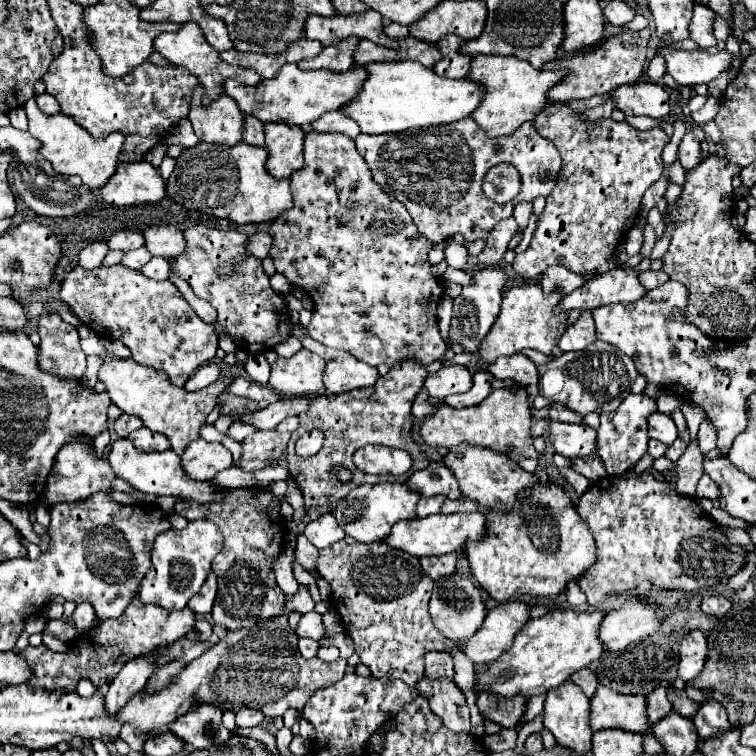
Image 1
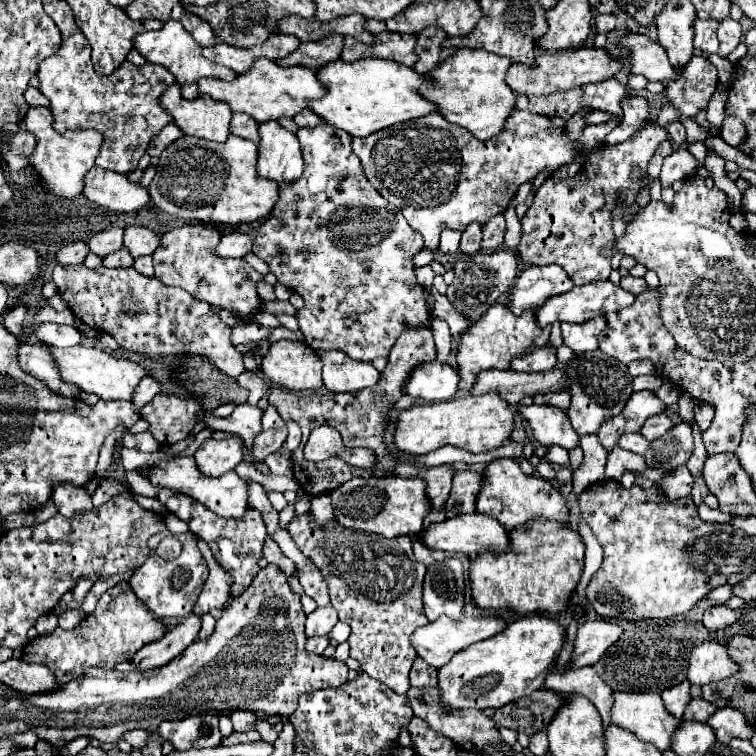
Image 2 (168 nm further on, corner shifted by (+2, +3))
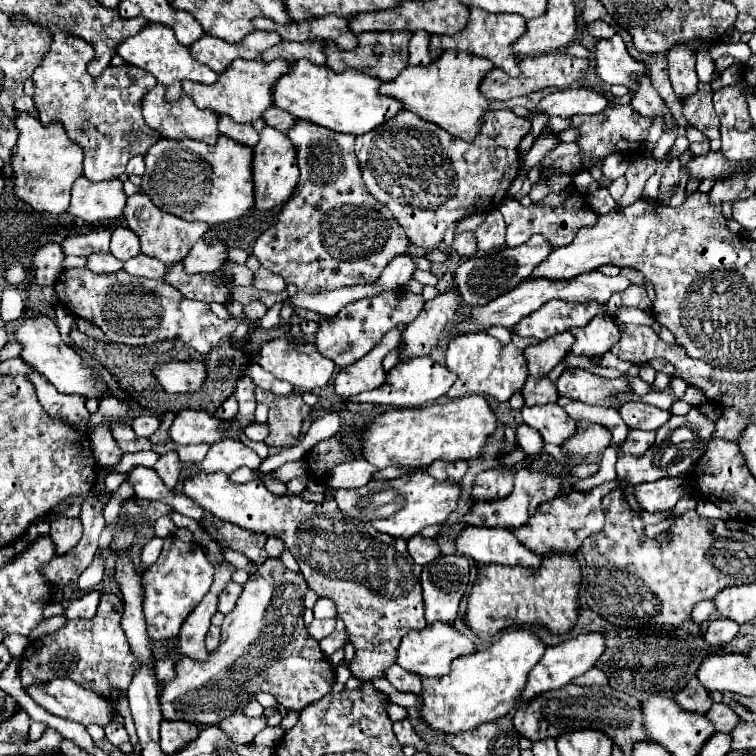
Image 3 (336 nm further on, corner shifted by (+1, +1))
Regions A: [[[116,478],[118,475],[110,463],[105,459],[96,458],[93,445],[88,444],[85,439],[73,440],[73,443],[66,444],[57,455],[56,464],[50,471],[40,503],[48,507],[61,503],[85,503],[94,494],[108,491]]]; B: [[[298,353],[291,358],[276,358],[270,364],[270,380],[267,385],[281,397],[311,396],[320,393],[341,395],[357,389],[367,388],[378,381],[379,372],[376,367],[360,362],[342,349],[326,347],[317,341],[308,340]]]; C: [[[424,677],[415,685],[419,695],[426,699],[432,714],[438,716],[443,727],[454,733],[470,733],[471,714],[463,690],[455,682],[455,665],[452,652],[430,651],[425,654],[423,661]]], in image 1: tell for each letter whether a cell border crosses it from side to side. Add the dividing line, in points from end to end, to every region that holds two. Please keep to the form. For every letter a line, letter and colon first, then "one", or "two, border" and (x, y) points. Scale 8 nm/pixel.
A: one
B: two, border (305, 348), (314, 352), (325, 362), (322, 382), (326, 391)
C: two, border (424, 677), (427, 676), (430, 679), (439, 677), (453, 678)

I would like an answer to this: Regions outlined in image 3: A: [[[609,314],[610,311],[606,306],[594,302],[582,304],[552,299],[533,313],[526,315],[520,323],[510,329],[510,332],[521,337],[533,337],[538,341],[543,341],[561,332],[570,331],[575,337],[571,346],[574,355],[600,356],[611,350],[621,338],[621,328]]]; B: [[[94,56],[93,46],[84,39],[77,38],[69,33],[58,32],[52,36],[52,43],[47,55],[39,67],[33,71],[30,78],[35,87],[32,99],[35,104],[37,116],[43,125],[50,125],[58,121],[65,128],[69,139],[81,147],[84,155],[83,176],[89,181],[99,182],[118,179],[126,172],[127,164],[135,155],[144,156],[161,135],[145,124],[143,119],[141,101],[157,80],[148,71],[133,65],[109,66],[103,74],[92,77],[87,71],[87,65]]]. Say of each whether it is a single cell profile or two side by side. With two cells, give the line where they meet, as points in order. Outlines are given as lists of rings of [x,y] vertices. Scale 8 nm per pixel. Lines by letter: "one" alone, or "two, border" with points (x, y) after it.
A: two, border (608, 315), (606, 313), (597, 313), (584, 326), (569, 330)
B: one

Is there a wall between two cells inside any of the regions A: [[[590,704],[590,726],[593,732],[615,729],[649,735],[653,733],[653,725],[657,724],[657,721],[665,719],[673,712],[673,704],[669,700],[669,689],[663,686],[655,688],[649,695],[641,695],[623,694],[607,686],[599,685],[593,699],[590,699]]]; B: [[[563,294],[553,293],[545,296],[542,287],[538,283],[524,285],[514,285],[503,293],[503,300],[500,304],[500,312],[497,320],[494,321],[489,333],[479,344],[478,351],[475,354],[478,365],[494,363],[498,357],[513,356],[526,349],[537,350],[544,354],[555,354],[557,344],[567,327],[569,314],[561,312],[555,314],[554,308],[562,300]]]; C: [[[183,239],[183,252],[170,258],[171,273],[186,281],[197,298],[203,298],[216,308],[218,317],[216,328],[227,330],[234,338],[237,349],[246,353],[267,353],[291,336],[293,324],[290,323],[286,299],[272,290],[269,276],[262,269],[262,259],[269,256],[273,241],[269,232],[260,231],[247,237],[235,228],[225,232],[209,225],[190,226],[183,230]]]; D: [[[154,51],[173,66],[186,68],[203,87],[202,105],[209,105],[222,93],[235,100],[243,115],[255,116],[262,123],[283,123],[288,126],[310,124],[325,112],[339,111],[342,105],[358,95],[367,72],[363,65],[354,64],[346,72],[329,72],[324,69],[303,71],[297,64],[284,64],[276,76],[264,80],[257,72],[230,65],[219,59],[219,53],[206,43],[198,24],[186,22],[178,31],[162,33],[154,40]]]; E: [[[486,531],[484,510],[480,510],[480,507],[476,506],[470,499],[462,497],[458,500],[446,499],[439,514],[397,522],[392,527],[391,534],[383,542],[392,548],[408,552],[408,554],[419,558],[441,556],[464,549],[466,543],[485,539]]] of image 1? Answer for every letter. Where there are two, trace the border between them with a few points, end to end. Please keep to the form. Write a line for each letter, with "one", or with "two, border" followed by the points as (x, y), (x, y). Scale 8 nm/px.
A: two, border (647, 695), (646, 711), (648, 720), (652, 725)
B: one
C: two, border (247, 237), (243, 245), (244, 251), (248, 255), (261, 259)
D: two, border (263, 79), (253, 85), (246, 85), (229, 78), (221, 84), (223, 92)
E: two, border (479, 510), (449, 514), (441, 513)

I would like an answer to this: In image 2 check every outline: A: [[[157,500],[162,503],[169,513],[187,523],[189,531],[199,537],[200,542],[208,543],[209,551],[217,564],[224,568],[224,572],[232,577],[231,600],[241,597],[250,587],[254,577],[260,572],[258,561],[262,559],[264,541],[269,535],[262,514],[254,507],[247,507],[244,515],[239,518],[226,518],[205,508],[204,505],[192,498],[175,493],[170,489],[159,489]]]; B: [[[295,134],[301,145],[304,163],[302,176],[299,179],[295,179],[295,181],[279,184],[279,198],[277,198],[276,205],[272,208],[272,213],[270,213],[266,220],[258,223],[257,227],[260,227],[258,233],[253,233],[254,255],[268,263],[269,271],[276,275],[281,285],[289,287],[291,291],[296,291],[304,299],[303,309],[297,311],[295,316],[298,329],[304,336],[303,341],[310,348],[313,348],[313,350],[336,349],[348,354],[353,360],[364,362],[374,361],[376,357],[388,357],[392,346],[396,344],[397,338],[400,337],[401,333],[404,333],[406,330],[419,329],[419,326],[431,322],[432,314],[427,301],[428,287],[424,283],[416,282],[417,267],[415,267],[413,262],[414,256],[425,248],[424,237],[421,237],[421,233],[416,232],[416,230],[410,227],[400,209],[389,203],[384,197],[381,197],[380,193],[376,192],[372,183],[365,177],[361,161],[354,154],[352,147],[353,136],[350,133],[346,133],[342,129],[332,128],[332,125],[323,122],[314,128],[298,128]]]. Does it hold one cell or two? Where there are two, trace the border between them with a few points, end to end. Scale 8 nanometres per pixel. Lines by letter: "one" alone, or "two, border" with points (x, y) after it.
A: one
B: one

